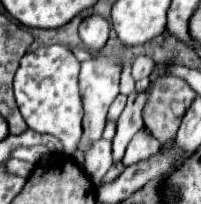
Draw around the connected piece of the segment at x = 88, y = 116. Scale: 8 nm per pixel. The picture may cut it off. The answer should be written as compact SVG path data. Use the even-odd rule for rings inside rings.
M97 57L93 61L83 61L81 63L81 71L79 71L79 95L83 101L83 135L77 143L77 149L71 153L71 157L75 159L75 163L85 169L85 151L91 147L93 141L101 139L101 133L105 129L105 115L109 105L113 103L113 99L119 93L119 75L121 69L117 67L119 57L113 57L113 61L109 57Z

